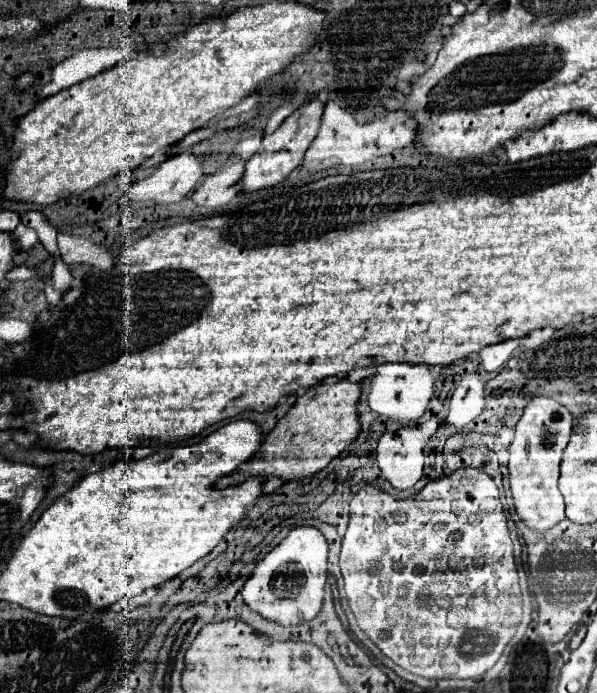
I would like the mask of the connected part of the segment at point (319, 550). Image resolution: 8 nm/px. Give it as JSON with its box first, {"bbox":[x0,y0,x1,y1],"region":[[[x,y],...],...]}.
{"bbox":[243,527,327,625],"region":[[[295,527],[271,553],[251,571],[243,585],[245,603],[279,625],[301,625],[317,617],[323,605],[327,581],[327,541],[315,527]]]}

